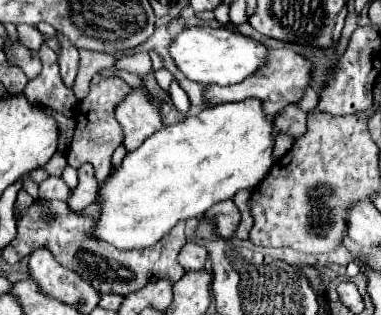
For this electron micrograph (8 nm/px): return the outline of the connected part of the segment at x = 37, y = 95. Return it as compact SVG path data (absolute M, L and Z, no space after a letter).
M43 45L39 49L39 57L43 63L43 71L37 79L29 81L25 87L25 97L51 107L53 111L63 113L65 117L73 117L71 107L77 105L77 99L73 95L73 89L65 89L63 81L59 77L59 65L57 65L57 53Z

